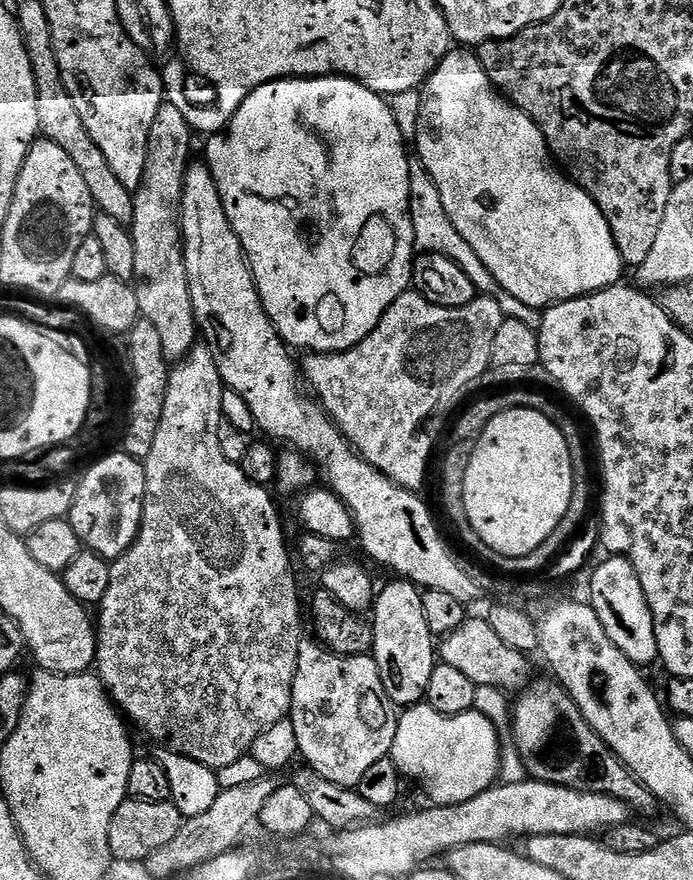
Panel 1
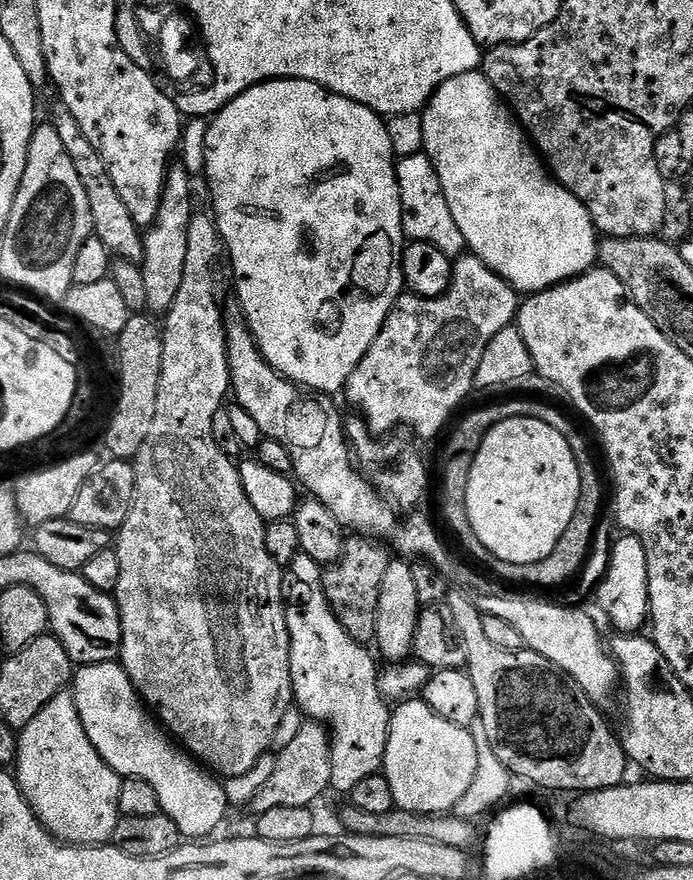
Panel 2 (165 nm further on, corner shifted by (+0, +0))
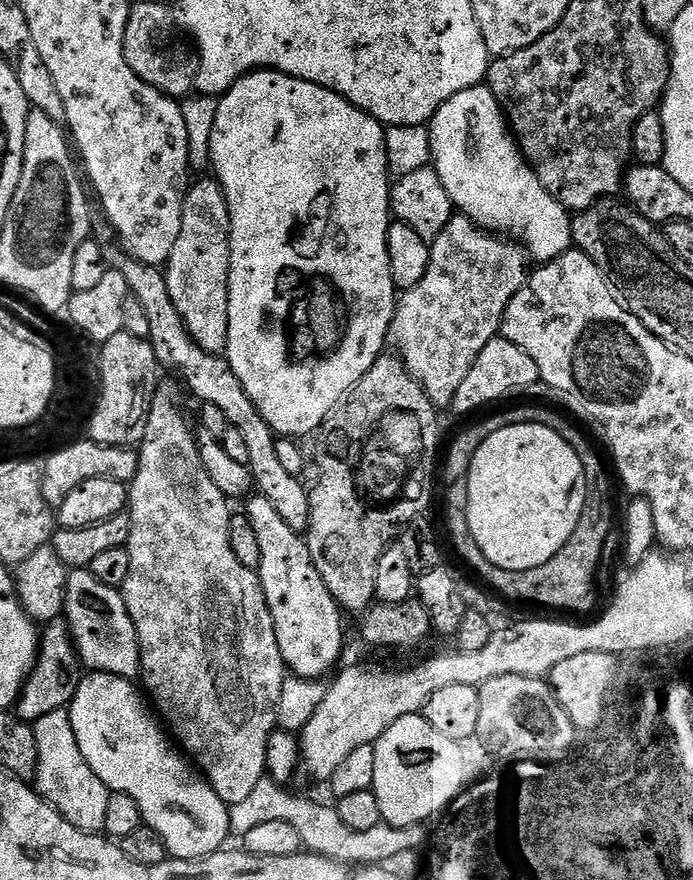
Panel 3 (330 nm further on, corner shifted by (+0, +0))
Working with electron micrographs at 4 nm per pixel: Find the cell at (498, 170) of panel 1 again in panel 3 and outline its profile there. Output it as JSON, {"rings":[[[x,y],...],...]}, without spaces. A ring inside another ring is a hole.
{"rings":[[[487,86],[454,94],[432,115],[430,131],[432,164],[459,215],[469,216],[486,232],[510,234],[536,262],[558,258],[573,247],[572,216],[538,182],[538,174],[529,166]]]}

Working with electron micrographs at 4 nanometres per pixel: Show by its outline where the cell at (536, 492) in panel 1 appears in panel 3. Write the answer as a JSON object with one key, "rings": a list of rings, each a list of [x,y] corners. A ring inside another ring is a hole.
{"rings":[[[515,424],[490,434],[478,454],[470,462],[468,471],[468,529],[478,542],[482,554],[502,566],[502,570],[525,572],[550,562],[562,546],[574,534],[578,518],[582,518],[584,503],[588,497],[588,482],[584,479],[584,467],[576,451],[554,430],[541,424]]]}

